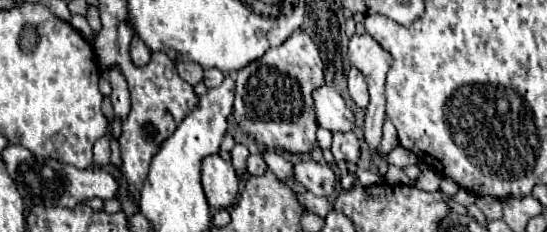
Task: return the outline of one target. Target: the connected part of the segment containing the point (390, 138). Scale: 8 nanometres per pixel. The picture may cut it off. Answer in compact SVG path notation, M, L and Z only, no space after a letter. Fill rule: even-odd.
M386 119L384 123L384 133L382 133L382 143L380 143L380 155L388 155L390 149L394 149L398 145L398 137L396 137L396 129L394 125Z

